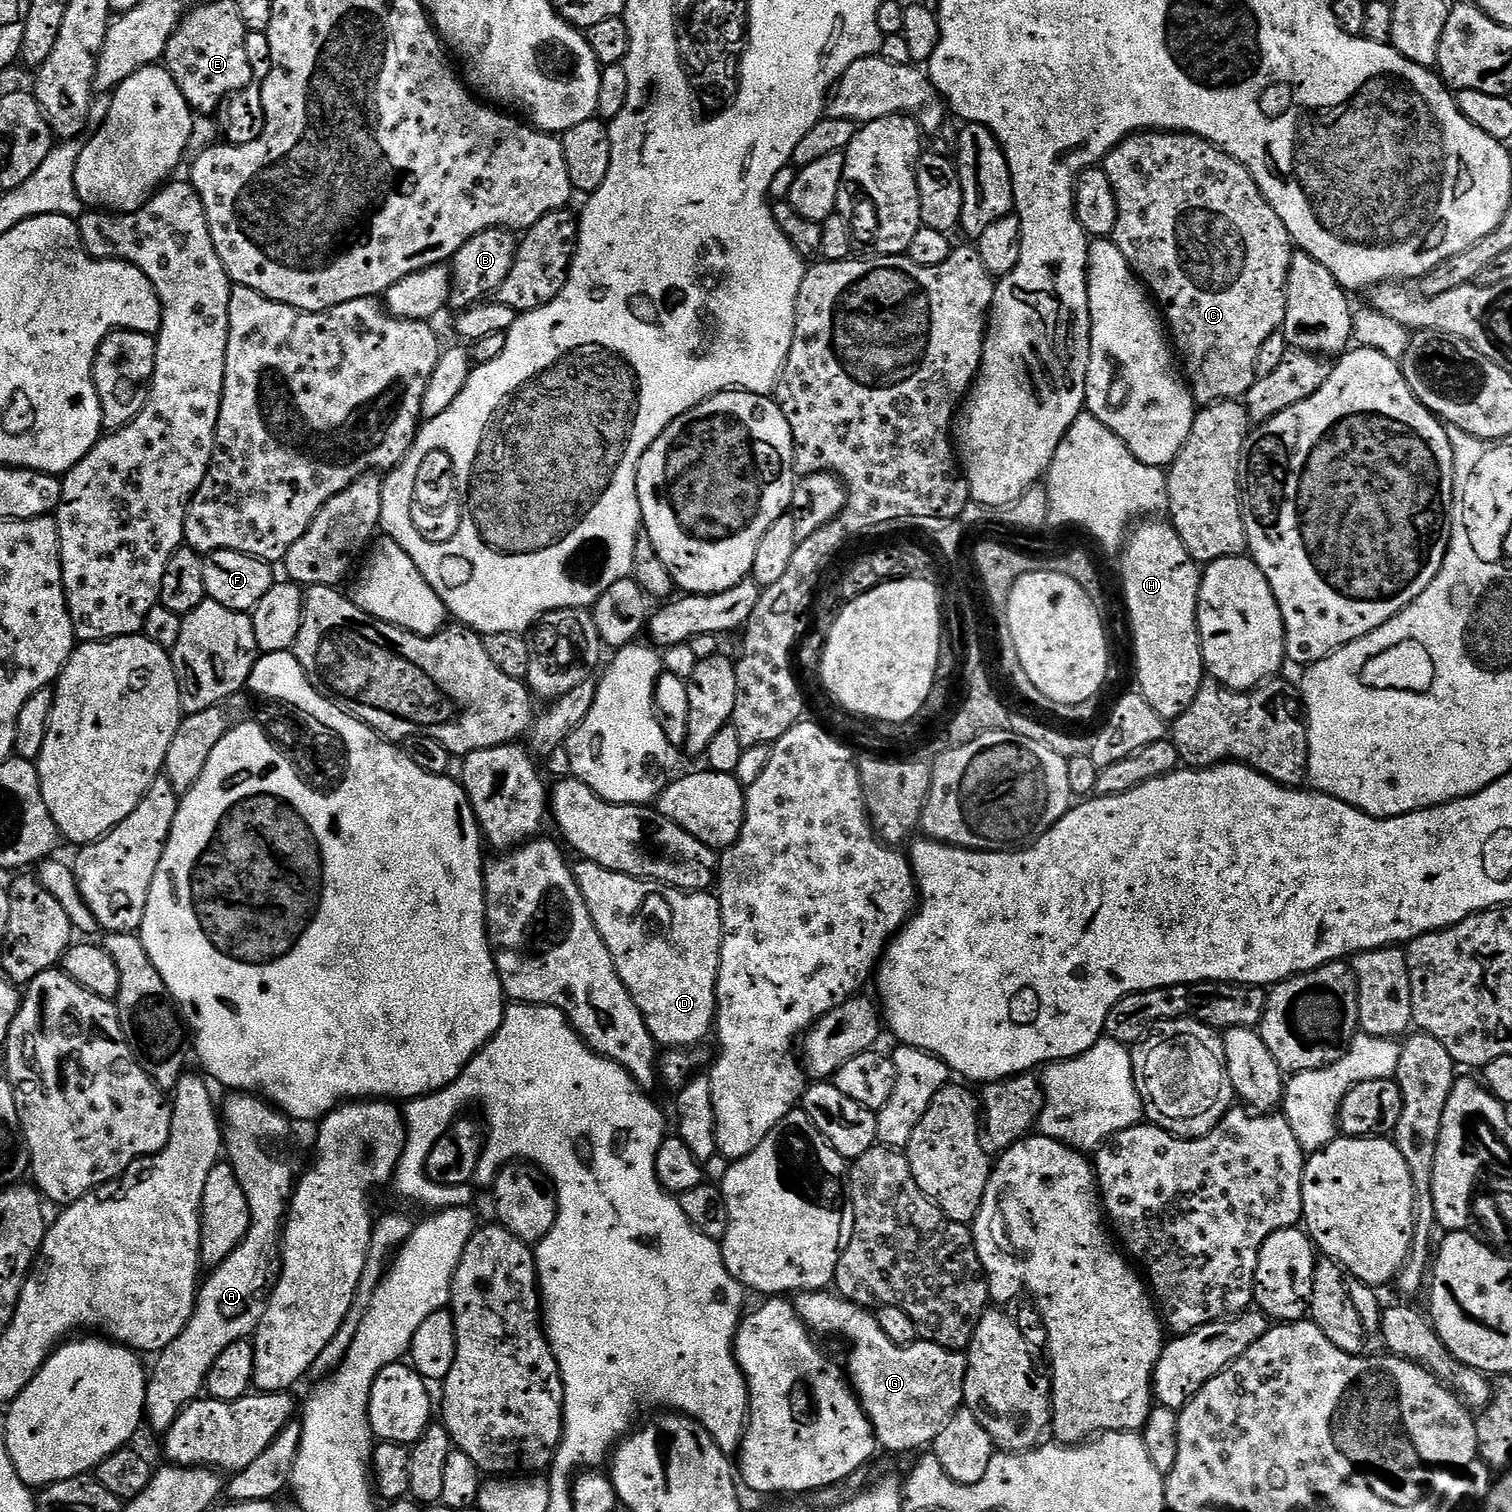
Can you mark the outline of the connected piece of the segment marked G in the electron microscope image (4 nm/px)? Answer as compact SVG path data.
M832 1290L818 1292L801 1292L795 1297L796 1312L804 1320L813 1333L837 1332L848 1339L848 1348L852 1357L846 1363L846 1375L851 1383L852 1391L864 1407L864 1413L870 1418L872 1429L876 1435L877 1445L888 1452L912 1452L915 1448L935 1445L938 1434L950 1422L955 1412L964 1404L964 1383L968 1369L968 1357L964 1352L952 1352L937 1344L917 1342L905 1348L890 1342L886 1334L882 1334L882 1326L878 1326L875 1315L859 1304L845 1300L843 1296Z

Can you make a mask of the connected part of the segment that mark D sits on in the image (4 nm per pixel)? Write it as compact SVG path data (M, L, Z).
M583 858L575 861L574 871L578 886L582 890L582 898L586 898L586 906L590 910L590 918L594 922L598 934L602 934L602 942L606 942L606 950L610 950L610 958L614 958L614 966L616 967L618 978L622 978L626 990L630 994L630 998L634 998L634 1002L644 1016L646 1026L656 1040L657 1045L663 1046L668 1050L673 1048L687 1048L692 1050L700 1046L696 1044L702 1043L707 1036L709 1039L716 1019L716 979L718 978L720 951L722 950L722 938L724 937L722 910L720 909L719 899L708 890L702 892L685 892L682 888L672 888L668 884L661 884L659 880L640 880L630 874L611 872Z

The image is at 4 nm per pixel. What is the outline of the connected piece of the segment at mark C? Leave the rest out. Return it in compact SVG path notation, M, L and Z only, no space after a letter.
M1153 130L1128 136L1102 161L1102 167L1110 178L1110 186L1114 186L1114 198L1118 202L1118 222L1110 239L1118 246L1118 250L1122 250L1122 258L1126 258L1132 273L1138 277L1141 284L1154 297L1155 303L1162 309L1171 343L1182 361L1182 372L1186 377L1186 383L1192 389L1193 400L1200 406L1213 404L1216 400L1240 400L1258 378L1256 375L1258 349L1266 343L1266 338L1270 338L1270 334L1279 332L1284 327L1288 309L1286 286L1294 245L1292 235L1286 230L1282 218L1274 214L1270 202L1260 193L1260 188L1254 182L1252 175L1233 156L1228 156L1209 140L1204 140L1201 136L1189 136L1187 132Z

